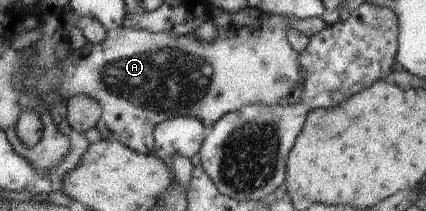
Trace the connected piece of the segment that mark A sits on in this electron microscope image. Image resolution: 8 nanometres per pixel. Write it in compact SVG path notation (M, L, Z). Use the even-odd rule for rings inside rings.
M270 16L268 21L264 21L261 24L260 30L254 32L248 28L238 28L231 25L226 32L218 31L218 36L213 43L202 43L198 42L194 35L188 36L170 36L164 32L151 32L148 30L135 30L132 28L122 27L118 31L116 38L106 38L101 44L93 44L87 42L84 49L73 50L61 58L61 61L57 64L59 68L63 69L63 75L61 76L61 84L59 85L59 92L61 96L67 101L73 95L87 95L92 99L95 99L100 107L103 109L101 113L100 121L97 123L96 129L100 131L104 140L116 141L136 150L138 153L148 155L154 153L154 130L155 127L170 118L178 116L192 116L198 118L208 130L228 112L235 112L242 107L252 104L262 104L267 106L273 105L286 105L293 104L300 99L302 93L302 80L299 70L299 53L295 51L292 46L288 43L286 38L286 30L288 28L294 28L305 34L307 37L316 35L319 31L322 31L327 26L327 23L319 17L306 18L305 20L296 20L295 18L286 18L285 16Z

